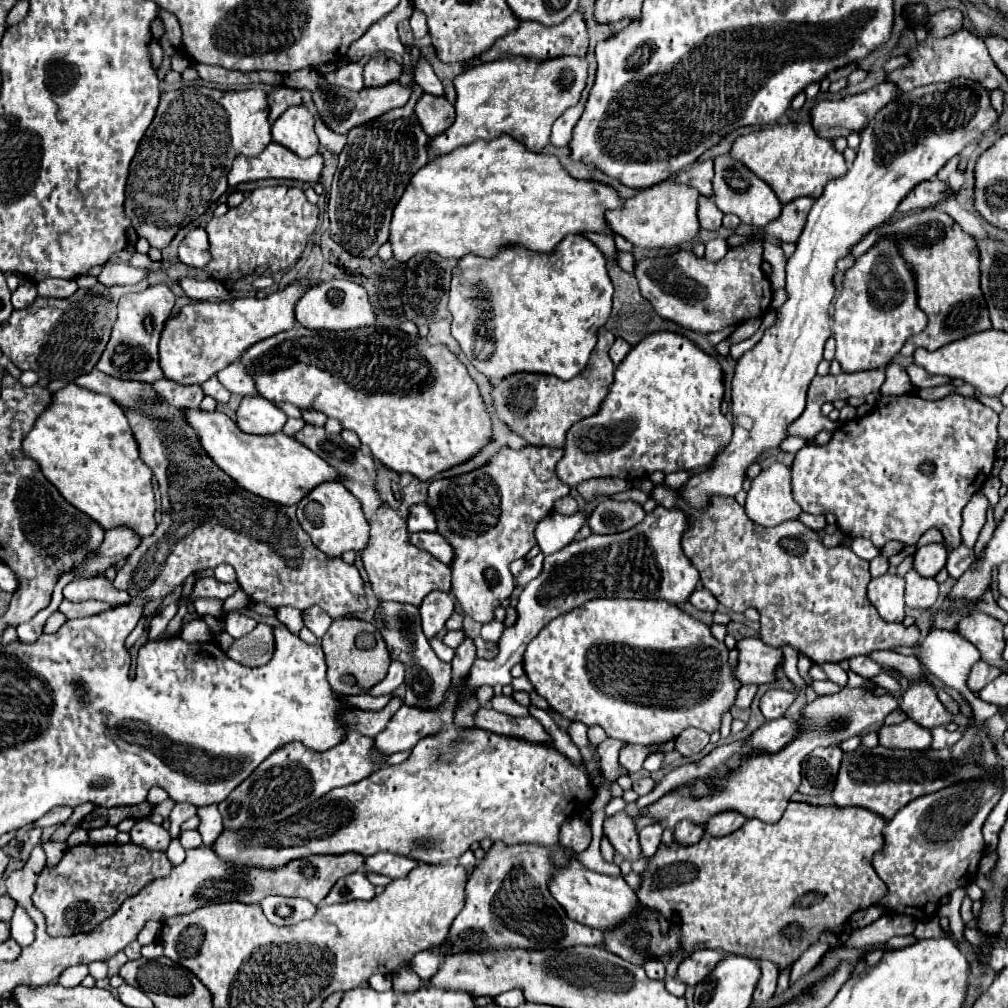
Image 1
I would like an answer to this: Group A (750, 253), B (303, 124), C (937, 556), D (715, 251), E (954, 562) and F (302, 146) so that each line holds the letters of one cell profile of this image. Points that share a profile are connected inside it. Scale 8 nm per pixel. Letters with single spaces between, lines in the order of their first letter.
A
B F
C
D
E

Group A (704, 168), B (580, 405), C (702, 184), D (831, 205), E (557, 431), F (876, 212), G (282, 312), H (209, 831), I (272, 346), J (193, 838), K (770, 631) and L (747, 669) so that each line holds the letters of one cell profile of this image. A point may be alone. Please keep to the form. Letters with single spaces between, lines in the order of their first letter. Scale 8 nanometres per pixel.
A C
B E
D F
G
H
I
J
K
L

